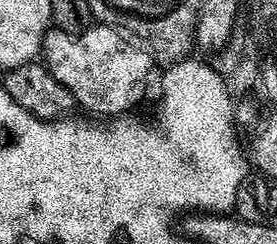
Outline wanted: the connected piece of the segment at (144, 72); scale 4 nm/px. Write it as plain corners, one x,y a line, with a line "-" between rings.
98,23
92,24
84,33
66,33
54,27
48,28
43,37
41,50
42,64
57,79
57,83
64,85
75,97
75,104
81,110
88,109
91,113
115,113
111,115
123,115
126,109
131,109
143,97
147,89
147,80
151,77
153,62
146,51
136,45
134,41
128,41
126,36
118,29
110,29

